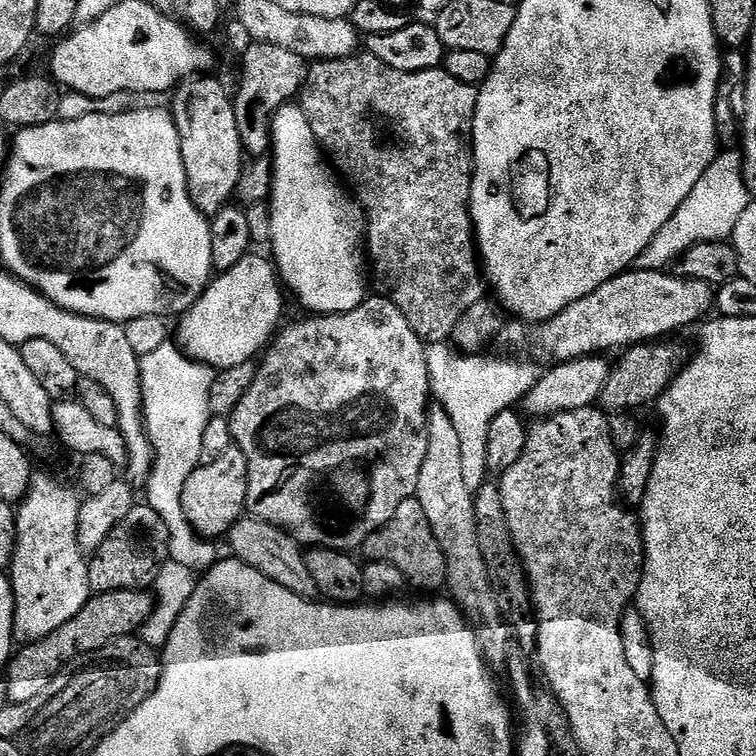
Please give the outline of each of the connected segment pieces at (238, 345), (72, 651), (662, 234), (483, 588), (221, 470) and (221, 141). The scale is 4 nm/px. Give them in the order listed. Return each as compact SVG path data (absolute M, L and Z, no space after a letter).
M250 254L230 270L219 273L200 293L192 307L183 313L179 321L178 344L184 355L197 364L207 364L213 370L223 370L247 360L255 361L267 349L274 333L281 327L281 281L273 261L267 255L256 255Z
M135 588L134 590L110 590L89 595L86 606L70 618L54 634L46 634L46 638L25 643L24 648L15 653L9 660L6 669L8 675L8 704L30 702L30 698L38 698L48 683L60 673L60 669L79 656L97 652L123 636L139 633L140 627L150 616L156 605L155 595L151 591Z
M736 150L721 151L702 178L694 182L694 190L690 190L686 202L674 210L674 218L670 218L670 222L666 222L666 226L654 234L654 242L642 250L635 267L646 272L664 270L669 267L667 264L675 265L686 250L702 242L727 241L748 203L750 193L744 185L741 153Z
M429 407L426 435L426 456L422 458L414 498L422 502L422 510L426 510L426 518L430 518L430 530L434 530L438 546L442 546L448 575L446 588L452 591L451 599L463 612L464 619L472 625L479 648L496 648L499 644L509 643L510 632L504 625L504 613L498 610L490 582L486 578L482 552L478 550L474 494L466 490L466 482L462 479L462 445L458 439L458 430L454 430L454 422L450 422L450 414L446 414L444 408Z
M233 446L222 454L222 458L201 464L190 478L186 478L186 486L182 486L182 510L186 514L186 522L196 535L209 542L215 541L215 536L227 537L230 529L245 515L247 493L248 463L242 450Z
M189 78L175 89L170 115L180 139L188 197L205 218L211 218L235 197L238 174L244 169L246 157L238 138L238 122L234 122L229 93L228 96L224 93L218 81L204 79L208 78Z

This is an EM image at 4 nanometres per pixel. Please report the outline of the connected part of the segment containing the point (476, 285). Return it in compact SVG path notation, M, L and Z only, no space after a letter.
M357 54L341 60L321 60L313 63L309 67L308 77L305 78L298 97L300 109L310 122L310 130L314 130L317 144L330 157L335 171L342 177L343 183L347 185L356 203L364 211L366 256L370 261L371 275L372 272L376 275L376 284L380 287L377 288L379 295L392 302L405 315L408 325L428 344L445 343L451 337L454 326L458 326L458 318L462 318L462 314L466 314L466 310L470 310L474 302L483 300L486 296L486 280L482 275L481 261L478 259L478 245L472 226L471 210L474 163L472 123L476 117L477 95L477 89L473 85L458 82L458 78L450 78L450 74L446 74L443 67L431 68L425 72L403 72L386 66L386 62L371 54Z

